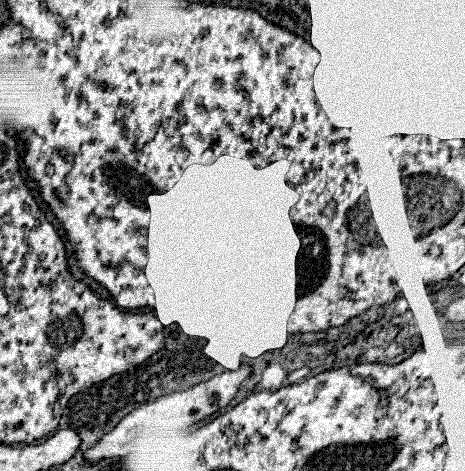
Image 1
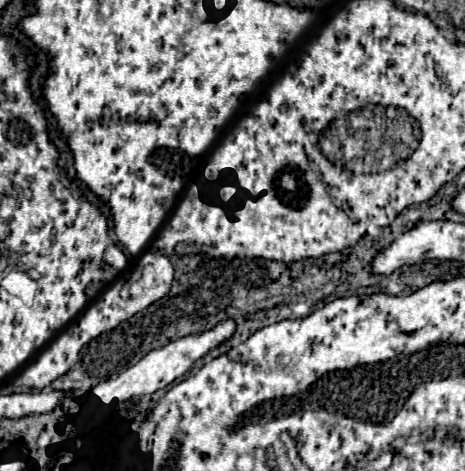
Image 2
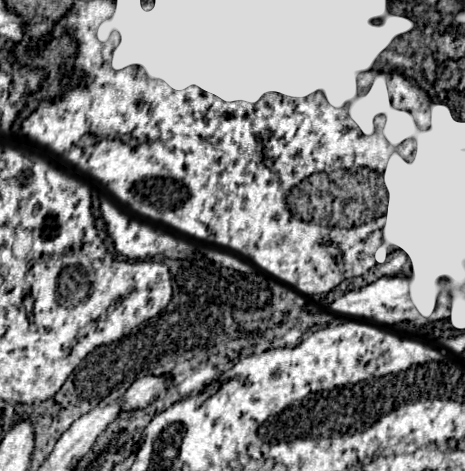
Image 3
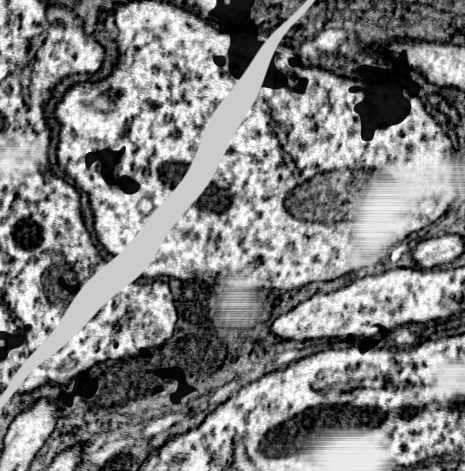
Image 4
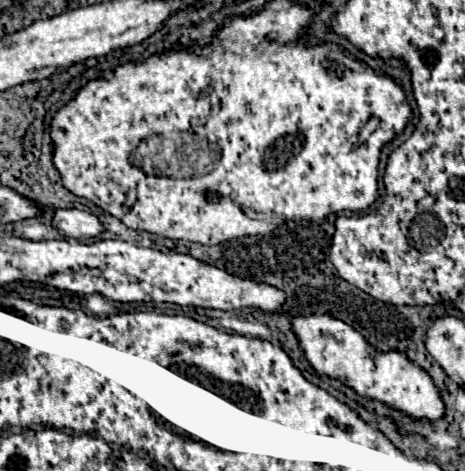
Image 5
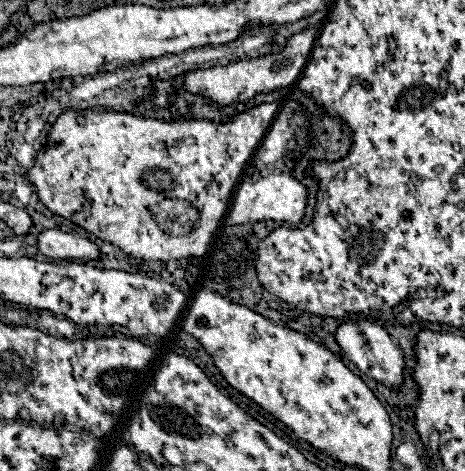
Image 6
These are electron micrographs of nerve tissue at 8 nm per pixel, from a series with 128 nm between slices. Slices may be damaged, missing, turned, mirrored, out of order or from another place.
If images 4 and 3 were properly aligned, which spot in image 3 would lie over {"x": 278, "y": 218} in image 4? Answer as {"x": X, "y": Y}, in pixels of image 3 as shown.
{"x": 261, "y": 218}

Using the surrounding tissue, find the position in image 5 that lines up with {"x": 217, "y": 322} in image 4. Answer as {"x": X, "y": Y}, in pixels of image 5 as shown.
{"x": 292, "y": 269}

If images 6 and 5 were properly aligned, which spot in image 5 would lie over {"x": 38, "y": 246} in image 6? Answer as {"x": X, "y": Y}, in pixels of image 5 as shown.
{"x": 71, "y": 229}

